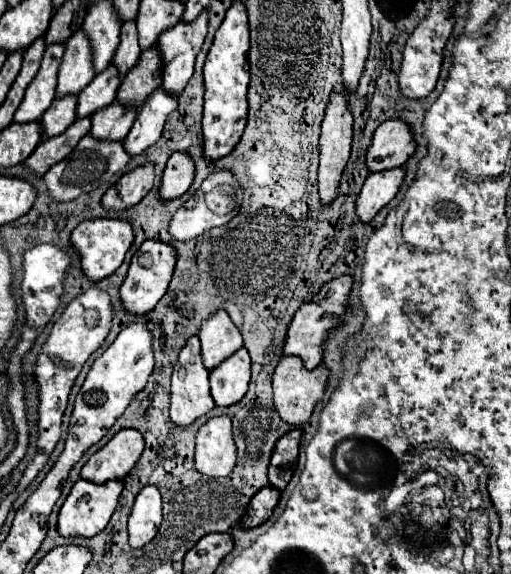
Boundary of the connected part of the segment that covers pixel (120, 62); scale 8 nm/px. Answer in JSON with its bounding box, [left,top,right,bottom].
[111,21,141,77]

